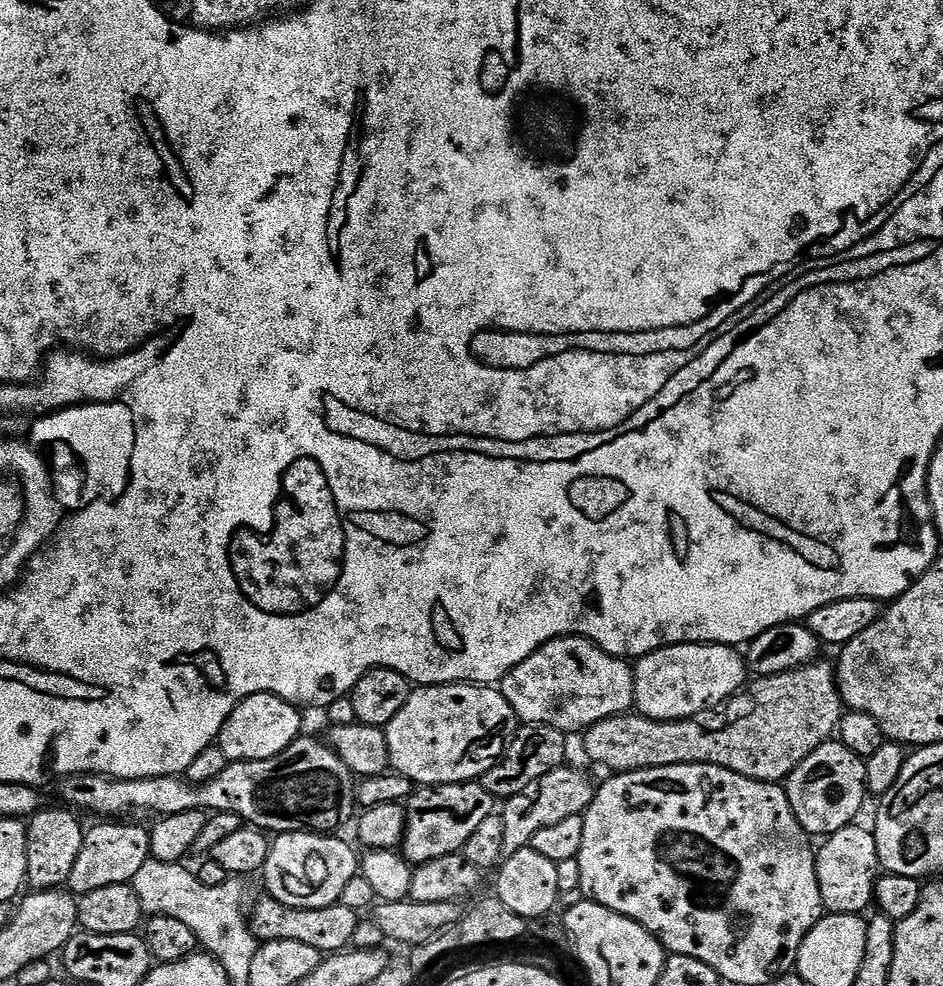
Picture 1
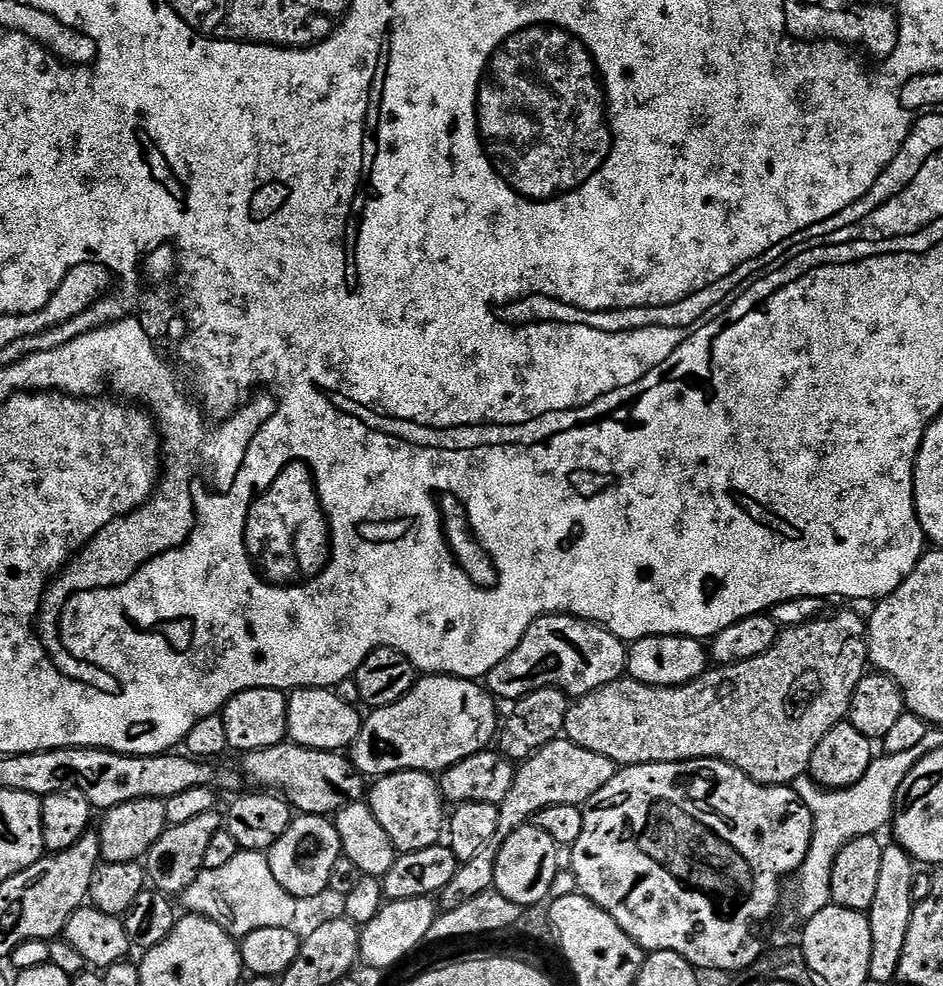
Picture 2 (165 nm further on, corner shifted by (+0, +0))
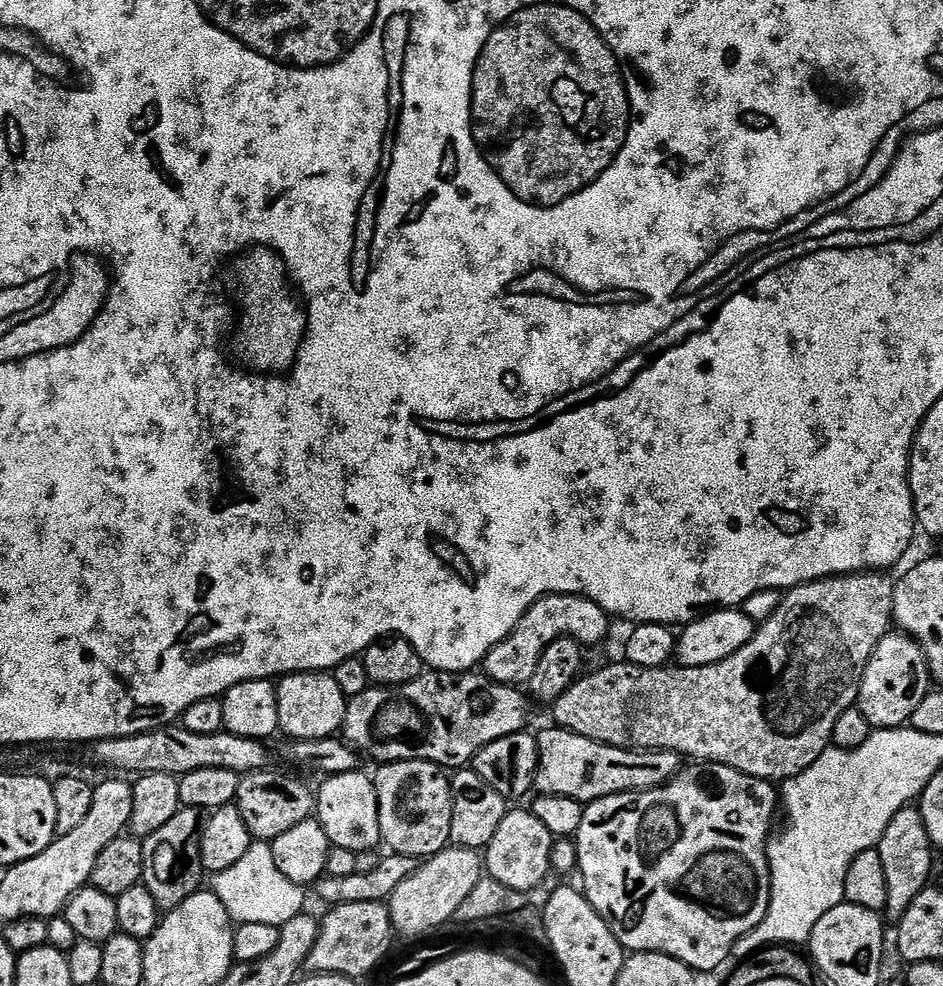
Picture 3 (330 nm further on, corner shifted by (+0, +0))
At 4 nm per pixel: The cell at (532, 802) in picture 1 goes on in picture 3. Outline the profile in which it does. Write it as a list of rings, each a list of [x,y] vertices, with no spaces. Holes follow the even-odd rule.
[[[559,726],[551,727],[536,736],[540,757],[534,788],[542,796],[591,802],[619,792],[645,792],[647,788],[668,783],[682,768],[682,758],[677,752],[615,748],[582,738]]]

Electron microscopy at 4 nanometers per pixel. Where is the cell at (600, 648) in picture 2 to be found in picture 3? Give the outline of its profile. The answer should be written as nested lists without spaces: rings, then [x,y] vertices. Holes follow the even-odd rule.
[[[544,596],[537,604],[532,604],[530,610],[526,610],[523,618],[516,623],[511,636],[485,654],[482,661],[483,675],[499,684],[527,685],[528,680],[534,678],[538,658],[542,658],[550,642],[569,636],[582,646],[596,644],[607,634],[608,623],[608,613],[584,596]]]

